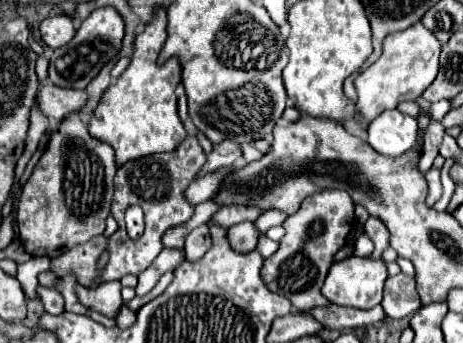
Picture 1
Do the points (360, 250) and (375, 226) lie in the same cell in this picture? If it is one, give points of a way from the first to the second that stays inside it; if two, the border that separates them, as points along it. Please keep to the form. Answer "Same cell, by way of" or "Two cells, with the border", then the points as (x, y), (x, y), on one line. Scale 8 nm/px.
Two cells, with the border (361, 231), (367, 234), (370, 237), (370, 239), (374, 241), (373, 253), (368, 257)

